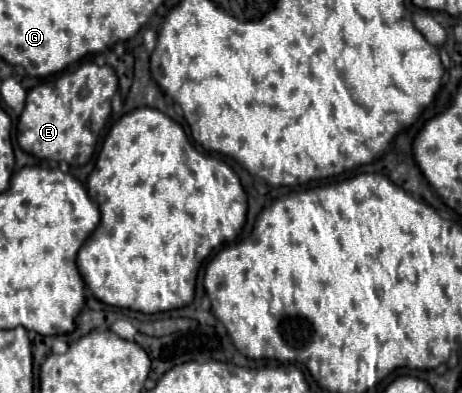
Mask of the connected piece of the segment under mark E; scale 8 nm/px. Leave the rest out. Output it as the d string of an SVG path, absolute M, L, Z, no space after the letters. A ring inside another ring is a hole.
M84 61L76 71L62 73L60 77L56 77L52 81L44 81L44 83L32 87L28 91L24 111L20 113L20 119L16 125L18 145L24 151L34 153L44 159L56 159L56 161L64 159L68 165L84 165L92 157L96 141L98 141L102 129L106 127L106 121L110 117L110 99L116 93L116 89L118 89L118 77L116 77L114 69L110 65L96 65L94 61ZM82 89L88 91L86 97L80 97Z

